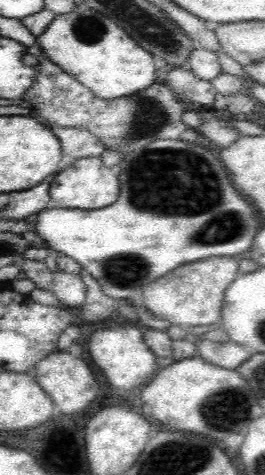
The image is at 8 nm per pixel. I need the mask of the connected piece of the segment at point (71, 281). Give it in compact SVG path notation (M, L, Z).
M60 268L51 271L50 290L63 307L80 307L85 302L87 287L80 274L66 273Z

